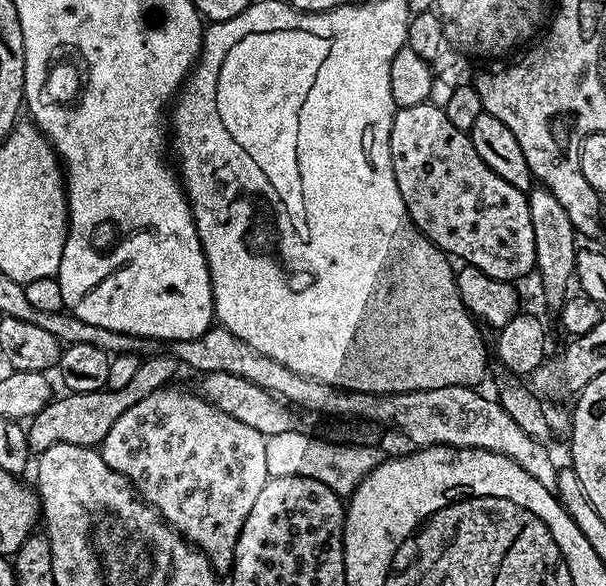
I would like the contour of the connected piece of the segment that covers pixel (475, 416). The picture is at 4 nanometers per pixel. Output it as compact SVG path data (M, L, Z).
M220 325L212 326L201 336L191 340L176 341L171 352L180 364L185 364L197 373L227 371L239 375L269 393L275 393L283 401L298 410L327 415L353 415L385 427L397 429L416 448L433 445L449 445L458 449L481 449L507 455L527 471L533 479L542 483L547 491L556 494L558 489L558 464L554 463L549 448L542 441L535 441L503 410L498 400L477 393L472 386L417 389L415 392L371 393L341 389L309 376L299 375L278 363L275 359L255 351L245 340Z

